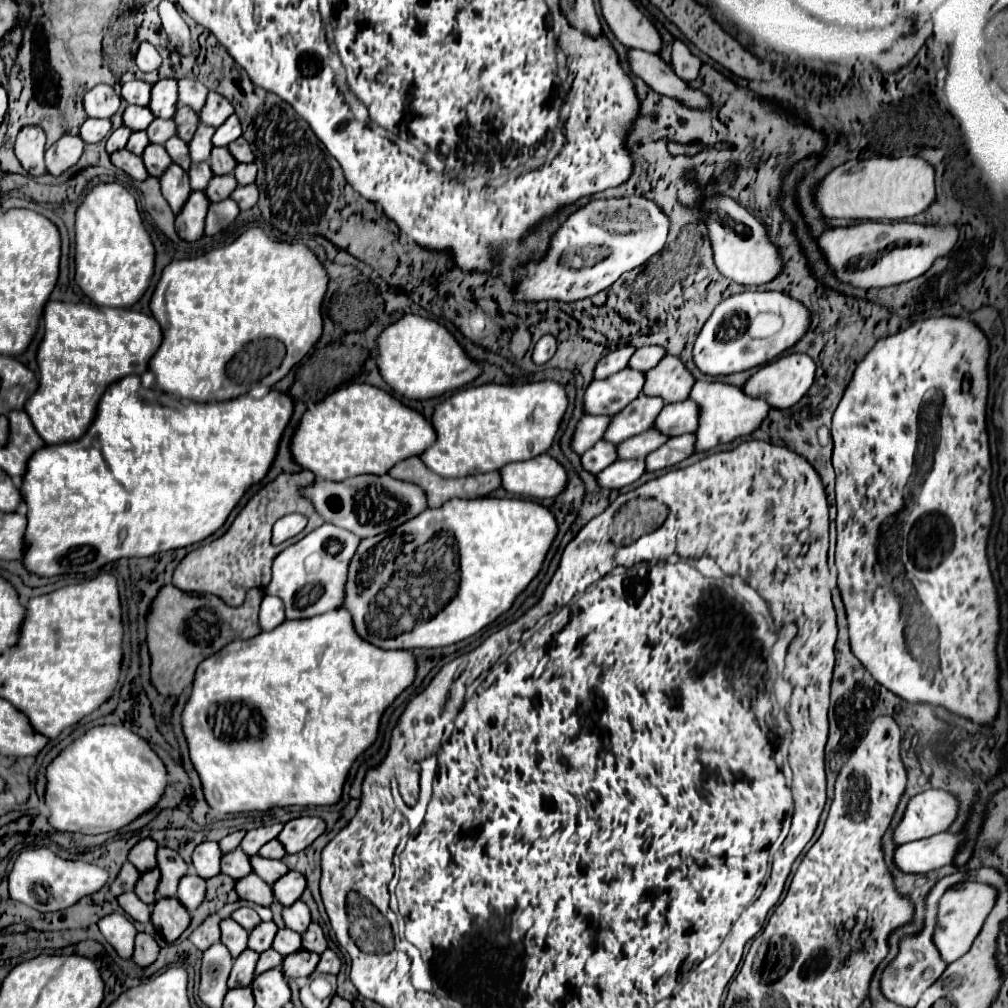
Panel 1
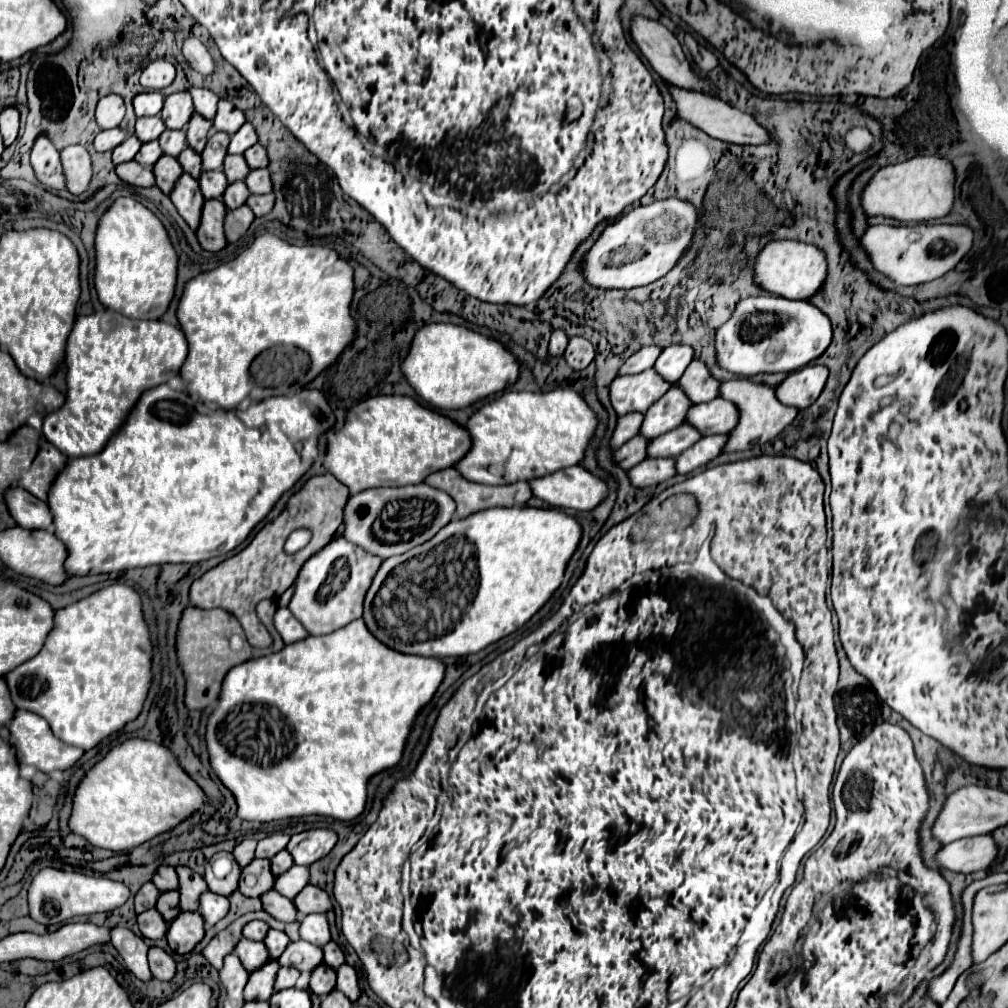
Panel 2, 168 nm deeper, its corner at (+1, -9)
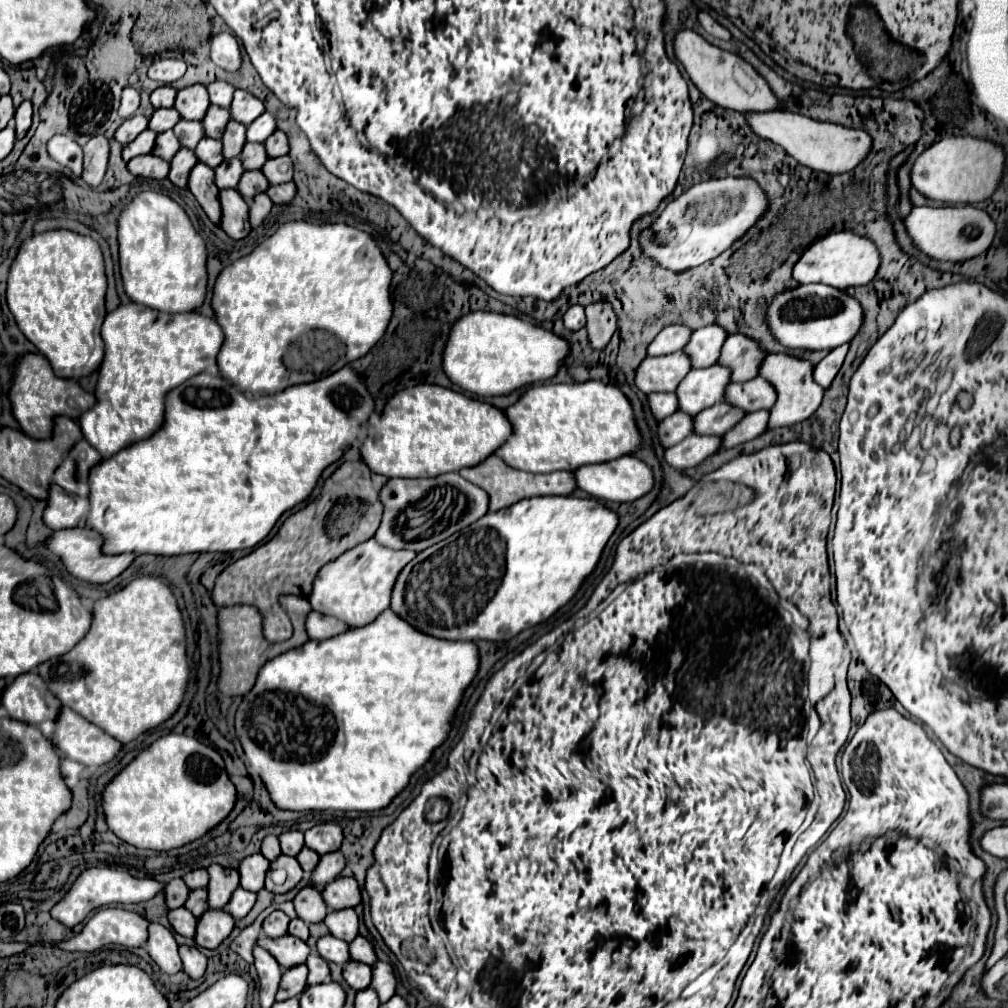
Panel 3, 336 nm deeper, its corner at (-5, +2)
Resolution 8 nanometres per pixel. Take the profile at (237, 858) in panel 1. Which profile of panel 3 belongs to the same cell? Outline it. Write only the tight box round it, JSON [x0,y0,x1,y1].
[264,854,302,894]

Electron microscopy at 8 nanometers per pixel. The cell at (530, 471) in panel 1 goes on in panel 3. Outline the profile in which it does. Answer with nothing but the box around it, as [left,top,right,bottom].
[574,456,652,502]

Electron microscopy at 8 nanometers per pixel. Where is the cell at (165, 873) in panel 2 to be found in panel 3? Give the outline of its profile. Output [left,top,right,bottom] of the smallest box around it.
[182,868,208,890]

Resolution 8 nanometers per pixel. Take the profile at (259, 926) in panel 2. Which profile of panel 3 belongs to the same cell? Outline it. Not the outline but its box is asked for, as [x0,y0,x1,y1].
[262,910,290,938]

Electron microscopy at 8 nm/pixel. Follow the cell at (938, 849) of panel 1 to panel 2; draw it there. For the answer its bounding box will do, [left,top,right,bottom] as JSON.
[938,835,998,873]

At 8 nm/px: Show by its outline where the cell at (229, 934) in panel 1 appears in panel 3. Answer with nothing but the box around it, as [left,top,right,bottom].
[258,936,310,968]

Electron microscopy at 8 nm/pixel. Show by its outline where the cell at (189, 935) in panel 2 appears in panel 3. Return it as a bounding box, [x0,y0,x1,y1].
[194,910,234,948]

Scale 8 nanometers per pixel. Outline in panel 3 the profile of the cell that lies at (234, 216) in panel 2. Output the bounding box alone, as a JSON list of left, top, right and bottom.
[250,194,272,228]

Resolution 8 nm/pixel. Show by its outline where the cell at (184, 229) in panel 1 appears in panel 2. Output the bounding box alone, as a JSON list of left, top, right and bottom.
[196,199,226,251]

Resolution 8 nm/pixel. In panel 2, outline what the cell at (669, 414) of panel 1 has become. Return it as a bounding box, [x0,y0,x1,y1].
[688,399,740,435]

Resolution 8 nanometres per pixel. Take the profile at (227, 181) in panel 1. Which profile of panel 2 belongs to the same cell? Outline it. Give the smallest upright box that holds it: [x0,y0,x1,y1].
[222,181,250,211]

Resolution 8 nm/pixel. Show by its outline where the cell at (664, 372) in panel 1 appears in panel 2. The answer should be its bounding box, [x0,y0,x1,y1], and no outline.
[674,359,720,403]

